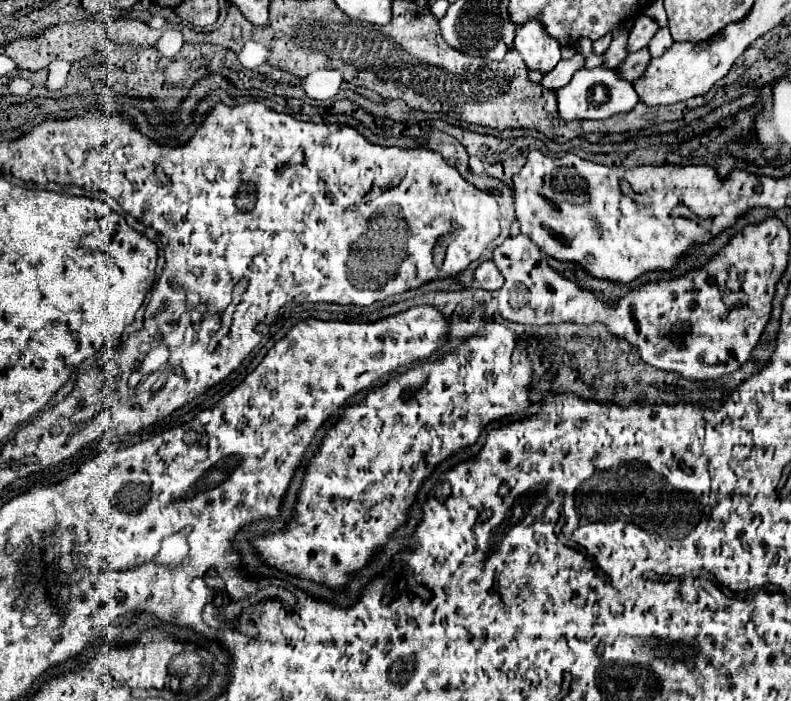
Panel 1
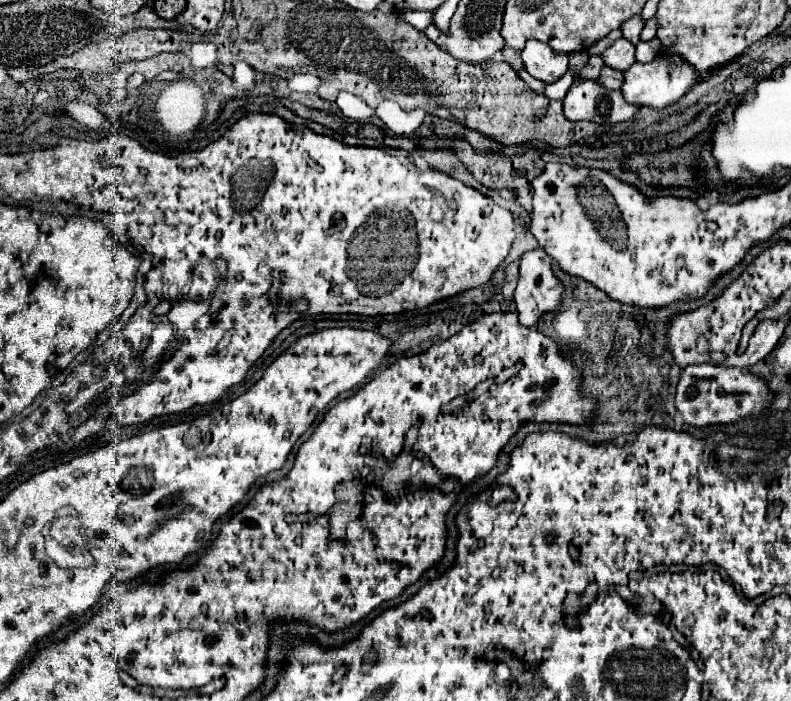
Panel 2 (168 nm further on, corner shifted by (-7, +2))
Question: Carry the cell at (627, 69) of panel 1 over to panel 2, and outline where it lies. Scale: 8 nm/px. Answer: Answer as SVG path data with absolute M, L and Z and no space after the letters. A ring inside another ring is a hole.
M604 66L604 70L600 72L600 84L604 86L610 86L610 90L620 90L622 82L624 82L624 72L622 70L616 70L616 68L610 68L610 66Z

